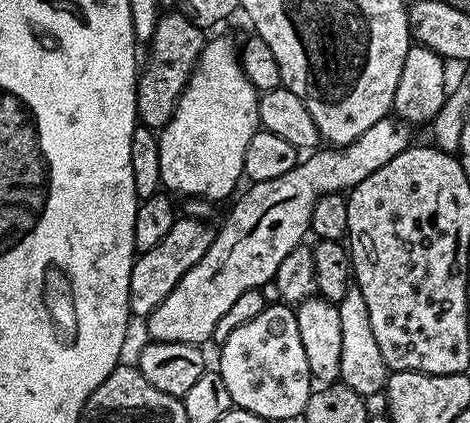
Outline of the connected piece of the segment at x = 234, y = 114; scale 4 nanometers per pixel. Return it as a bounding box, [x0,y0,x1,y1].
[159,39,259,202]

